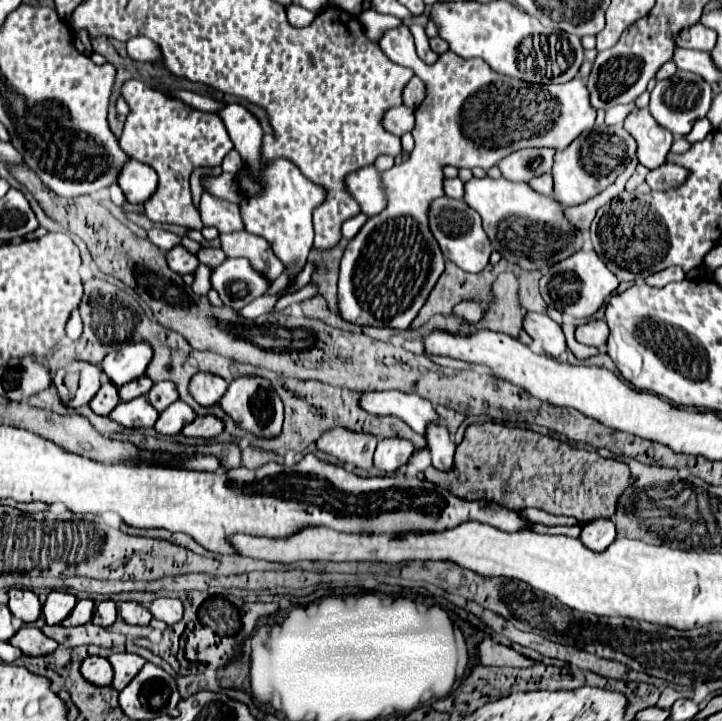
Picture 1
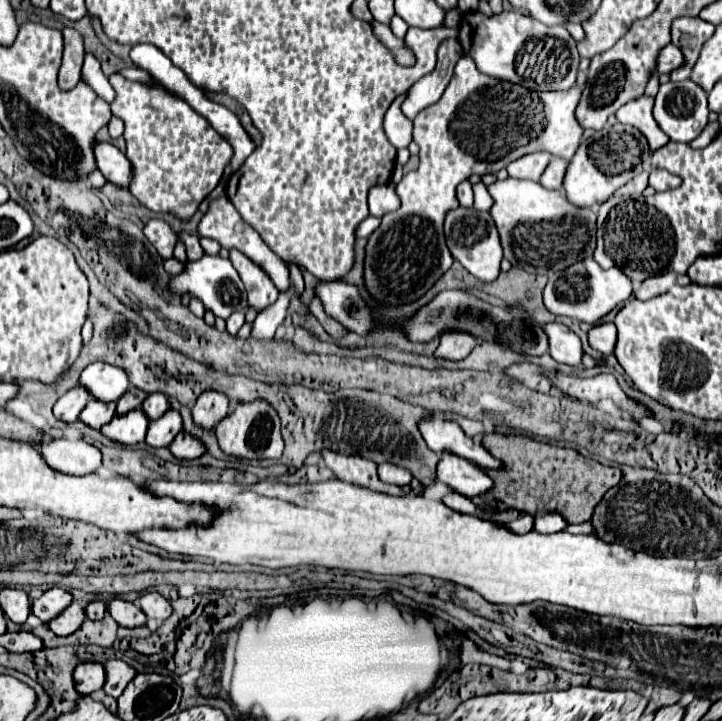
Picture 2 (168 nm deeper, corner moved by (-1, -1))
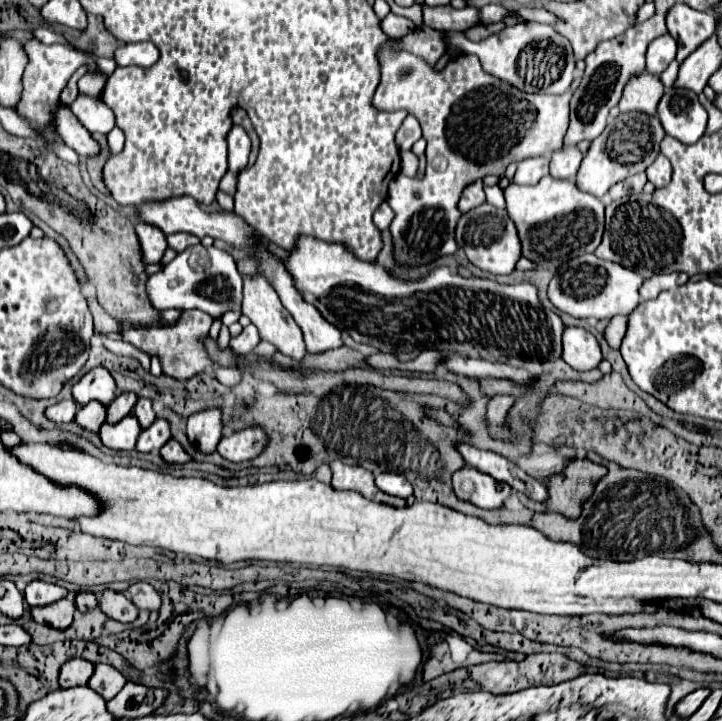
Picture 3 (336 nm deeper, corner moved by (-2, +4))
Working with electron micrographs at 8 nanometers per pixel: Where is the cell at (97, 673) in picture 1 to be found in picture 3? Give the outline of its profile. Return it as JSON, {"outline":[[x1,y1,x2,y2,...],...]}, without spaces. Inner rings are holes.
{"outline":[[71,658,61,666,59,684,61,688,73,688,73,686,87,686,89,678,93,676,95,666,89,660,83,658]]}

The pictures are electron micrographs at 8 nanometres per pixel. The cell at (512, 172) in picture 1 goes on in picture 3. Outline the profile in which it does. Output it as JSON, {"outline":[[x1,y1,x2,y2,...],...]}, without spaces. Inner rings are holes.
{"outline":[[535,156,519,162,513,182,515,184,537,184,543,176,549,174,549,158]]}

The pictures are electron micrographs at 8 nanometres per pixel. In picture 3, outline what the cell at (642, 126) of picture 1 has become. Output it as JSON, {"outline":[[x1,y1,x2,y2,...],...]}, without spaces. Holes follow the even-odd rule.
{"outline":[[641,74,641,76,635,76,635,80,631,80,625,86,623,98,619,102,619,110,621,112,639,110,649,116,655,116,655,108,661,96,663,96,661,80,649,74]]}

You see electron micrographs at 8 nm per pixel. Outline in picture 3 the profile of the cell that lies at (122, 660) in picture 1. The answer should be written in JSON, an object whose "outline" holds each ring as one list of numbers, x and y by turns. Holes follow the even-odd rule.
{"outline":[[97,664,95,666,95,674,89,680,89,688,93,688,95,692,99,692,105,700,111,700,123,686,125,686,127,678,113,666,109,664]]}

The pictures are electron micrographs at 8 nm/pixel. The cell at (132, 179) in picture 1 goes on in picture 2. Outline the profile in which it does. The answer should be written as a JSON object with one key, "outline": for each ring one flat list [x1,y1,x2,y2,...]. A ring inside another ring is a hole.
{"outline":[[94,141,94,153,96,153,96,169,102,171,102,175,108,181,120,187,128,187,128,181,132,179,132,165,126,159,126,155,112,143,100,141]]}

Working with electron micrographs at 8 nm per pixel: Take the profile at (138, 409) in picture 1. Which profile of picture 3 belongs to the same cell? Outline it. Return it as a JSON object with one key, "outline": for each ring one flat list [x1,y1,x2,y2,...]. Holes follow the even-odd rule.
{"outline":[[129,414,123,420,119,420,117,424,105,422,99,430,99,436,101,436,103,444,111,450,133,450,139,432,141,432,141,426,139,426,135,414]]}

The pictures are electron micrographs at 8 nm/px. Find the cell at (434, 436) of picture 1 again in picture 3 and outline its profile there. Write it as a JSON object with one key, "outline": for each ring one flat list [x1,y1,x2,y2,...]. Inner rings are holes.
{"outline":[[463,466,453,474,453,492,457,498,467,500,481,508,499,508,503,500,511,494,511,486,493,480,489,474,477,468]]}

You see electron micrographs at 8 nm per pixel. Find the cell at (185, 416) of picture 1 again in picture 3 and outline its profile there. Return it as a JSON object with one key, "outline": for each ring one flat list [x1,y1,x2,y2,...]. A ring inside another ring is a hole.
{"outline":[[159,418,149,428,141,430,139,440,137,440,137,450,139,452,159,450,167,440,171,440,171,424,169,424,169,420]]}

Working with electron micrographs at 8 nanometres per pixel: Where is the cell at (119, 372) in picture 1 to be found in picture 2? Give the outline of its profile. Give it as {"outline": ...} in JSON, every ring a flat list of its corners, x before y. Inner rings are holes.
{"outline":[[92,363,80,375,80,385,90,397,110,403,118,401,128,389,128,377,122,369,108,363]]}

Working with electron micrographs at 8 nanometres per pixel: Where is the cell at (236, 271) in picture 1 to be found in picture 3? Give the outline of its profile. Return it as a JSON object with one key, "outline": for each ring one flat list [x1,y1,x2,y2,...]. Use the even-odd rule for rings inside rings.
{"outline":[[201,244,179,252,177,258,173,262,169,262,161,272,149,276,147,292,149,292,151,302,159,310,197,308,197,310,211,314,213,318,221,318,229,310,239,310,241,300,243,300,241,274,237,270,233,256,215,246,205,248]]}

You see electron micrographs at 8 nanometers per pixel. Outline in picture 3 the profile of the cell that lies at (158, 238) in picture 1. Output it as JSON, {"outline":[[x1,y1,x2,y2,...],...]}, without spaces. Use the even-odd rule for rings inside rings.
{"outline":[[137,222,137,236,141,240,141,248,145,252,145,264,159,262,167,250,167,236,153,224]]}

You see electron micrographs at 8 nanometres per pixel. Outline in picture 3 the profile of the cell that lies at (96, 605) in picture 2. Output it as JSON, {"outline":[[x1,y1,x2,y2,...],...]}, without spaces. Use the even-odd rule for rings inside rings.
{"outline":[[79,592,77,598,75,598,75,606,77,606,79,612,89,612,89,610,97,608,99,602,97,602,93,592]]}

